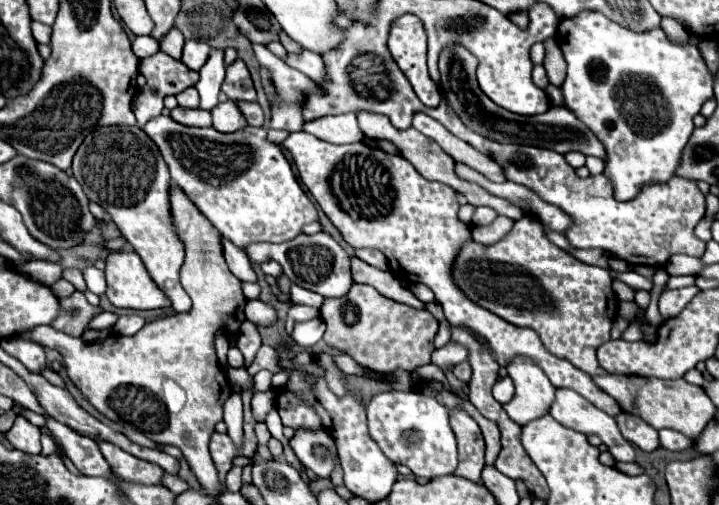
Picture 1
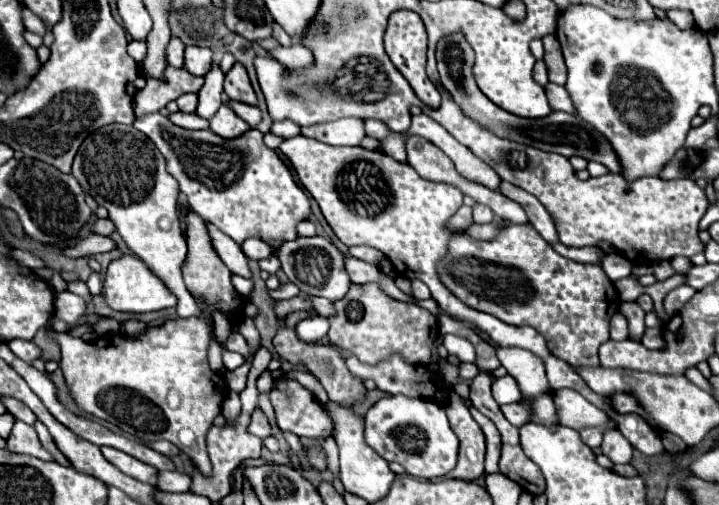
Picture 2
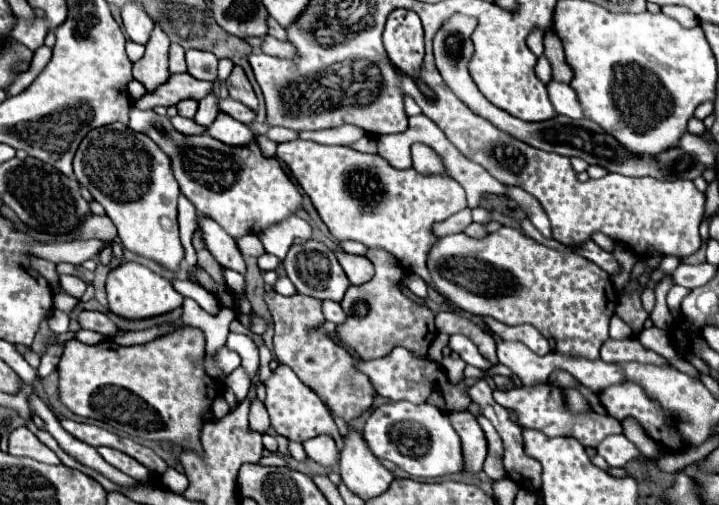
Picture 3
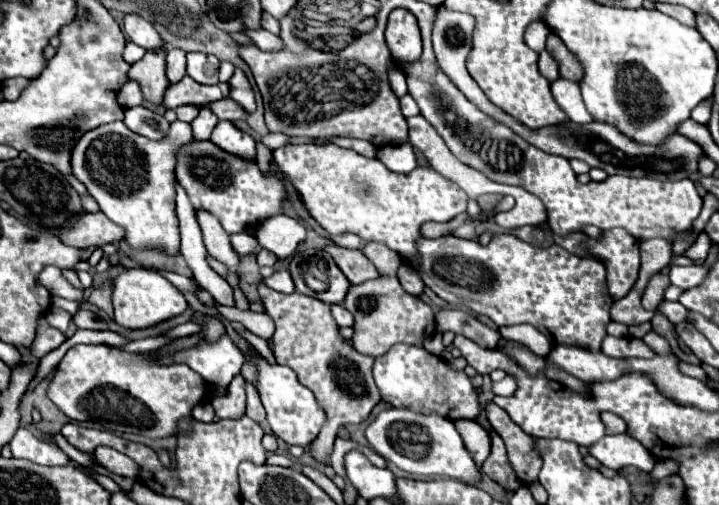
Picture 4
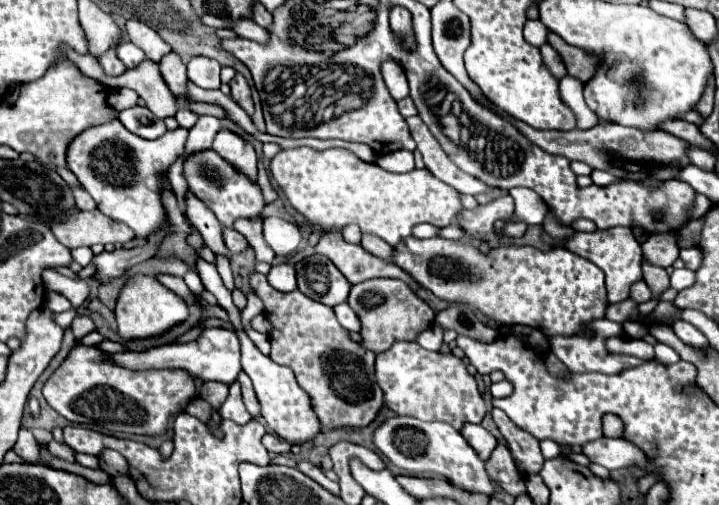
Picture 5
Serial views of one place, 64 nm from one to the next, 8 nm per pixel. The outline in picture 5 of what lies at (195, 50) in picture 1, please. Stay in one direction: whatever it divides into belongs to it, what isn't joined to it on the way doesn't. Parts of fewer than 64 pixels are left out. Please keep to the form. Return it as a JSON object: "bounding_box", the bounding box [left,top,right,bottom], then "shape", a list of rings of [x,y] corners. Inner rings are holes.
{"bounding_box":[188,56,220,90],"shape":[[[196,56],[188,64],[188,80],[204,90],[220,88],[220,64],[204,56]]]}

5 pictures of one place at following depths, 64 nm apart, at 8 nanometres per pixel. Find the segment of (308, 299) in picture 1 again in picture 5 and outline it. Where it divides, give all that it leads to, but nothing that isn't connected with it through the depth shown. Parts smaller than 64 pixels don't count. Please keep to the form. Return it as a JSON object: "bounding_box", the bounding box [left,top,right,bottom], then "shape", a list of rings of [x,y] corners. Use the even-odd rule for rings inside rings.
{"bounding_box":[334,302,362,332],"shape":[[[342,302],[338,306],[334,306],[334,312],[336,312],[336,318],[338,322],[350,330],[350,332],[360,332],[362,324],[360,324],[360,318],[356,316],[356,312],[352,312],[352,308],[348,306],[348,302]]]}

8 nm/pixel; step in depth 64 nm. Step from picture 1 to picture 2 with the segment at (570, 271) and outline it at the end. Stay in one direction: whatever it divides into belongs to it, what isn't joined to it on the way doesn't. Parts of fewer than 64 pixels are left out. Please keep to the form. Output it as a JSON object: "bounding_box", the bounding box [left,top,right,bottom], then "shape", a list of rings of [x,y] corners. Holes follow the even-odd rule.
{"bounding_box":[440,224,620,366],"shape":[[[508,224],[494,240],[482,242],[458,232],[448,242],[448,256],[440,260],[440,282],[464,304],[496,316],[512,326],[532,326],[548,342],[550,352],[572,366],[598,366],[598,348],[608,336],[610,318],[620,308],[620,296],[598,264],[580,264],[552,250],[552,246],[532,228],[532,224]]]}

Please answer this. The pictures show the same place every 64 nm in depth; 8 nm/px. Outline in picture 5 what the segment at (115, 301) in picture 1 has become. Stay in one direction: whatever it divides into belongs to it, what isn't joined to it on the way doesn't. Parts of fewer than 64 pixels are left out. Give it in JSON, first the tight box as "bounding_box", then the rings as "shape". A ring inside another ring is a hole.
{"bounding_box":[116,276,188,340],"shape":[[[134,276],[120,292],[120,298],[116,304],[118,334],[124,340],[144,340],[144,338],[162,336],[172,326],[182,324],[186,318],[188,318],[186,302],[150,276]]]}

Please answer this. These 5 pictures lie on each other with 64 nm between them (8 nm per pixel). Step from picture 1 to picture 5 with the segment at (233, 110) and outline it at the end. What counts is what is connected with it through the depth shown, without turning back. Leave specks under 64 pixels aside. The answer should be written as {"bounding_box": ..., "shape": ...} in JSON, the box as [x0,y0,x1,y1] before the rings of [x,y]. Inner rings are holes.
{"bounding_box":[212,130,258,182],"shape":[[[220,130],[214,140],[212,150],[218,152],[224,160],[228,160],[228,164],[234,164],[234,168],[238,172],[244,172],[244,176],[248,176],[248,180],[256,182],[258,160],[256,160],[256,152],[250,142],[246,142],[244,138],[236,136],[228,130]]]}

